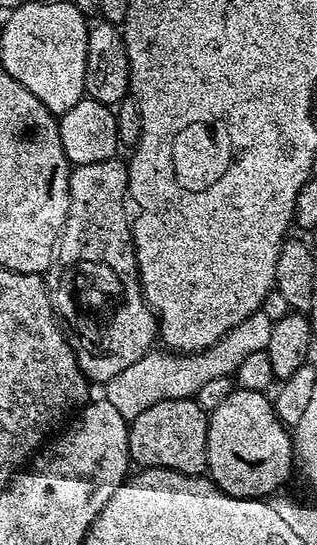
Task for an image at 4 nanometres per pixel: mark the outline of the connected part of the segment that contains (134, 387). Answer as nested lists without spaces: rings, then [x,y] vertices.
[[[252,313],[236,329],[232,329],[216,341],[216,345],[205,347],[203,351],[193,353],[167,353],[165,350],[152,349],[140,361],[128,365],[128,369],[116,373],[104,384],[104,398],[109,401],[127,421],[140,417],[148,405],[156,405],[156,401],[165,399],[192,399],[197,396],[200,385],[212,381],[212,377],[233,376],[240,364],[252,353],[260,353],[266,349],[272,338],[274,323],[264,317],[264,313]]]

